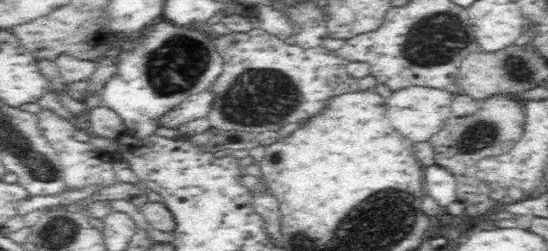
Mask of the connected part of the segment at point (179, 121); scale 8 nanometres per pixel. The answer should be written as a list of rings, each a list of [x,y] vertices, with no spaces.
[[[206,89],[199,94],[191,95],[187,101],[183,102],[169,114],[162,116],[162,126],[165,128],[179,128],[185,126],[197,118],[207,117],[213,102],[215,102],[214,90]]]

